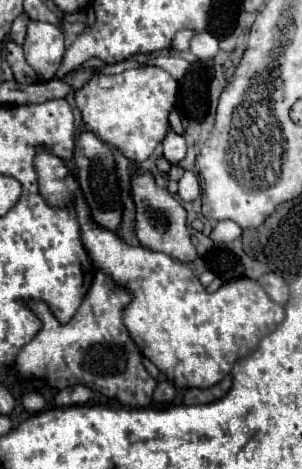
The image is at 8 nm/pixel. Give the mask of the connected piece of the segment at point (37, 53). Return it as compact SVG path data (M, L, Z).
M29 21L23 49L27 63L37 71L39 79L53 79L65 53L63 33L51 23Z

